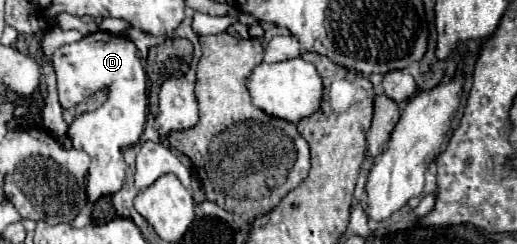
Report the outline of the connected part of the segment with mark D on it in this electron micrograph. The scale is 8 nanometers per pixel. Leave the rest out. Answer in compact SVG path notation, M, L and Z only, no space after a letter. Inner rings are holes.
M98 30L78 42L64 44L56 50L56 76L58 99L63 109L70 109L84 102L90 94L108 88L108 100L94 112L80 114L68 126L68 138L76 150L84 150L92 158L88 172L88 200L96 202L104 194L114 194L122 188L126 162L122 150L140 140L146 122L148 94L146 72L138 58L138 48L126 36L114 36Z

